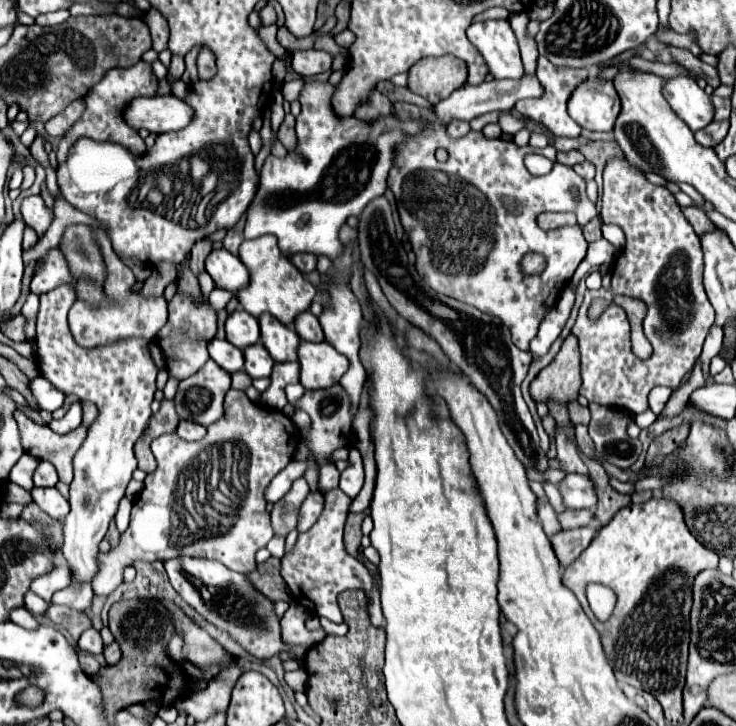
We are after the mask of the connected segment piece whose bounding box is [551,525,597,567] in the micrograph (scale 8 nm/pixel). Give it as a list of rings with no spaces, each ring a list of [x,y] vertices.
[[[597,525],[591,527],[579,527],[579,529],[569,529],[569,531],[561,531],[557,535],[551,537],[551,545],[557,553],[557,559],[563,567],[567,567],[569,563],[573,563],[593,541],[597,533]]]

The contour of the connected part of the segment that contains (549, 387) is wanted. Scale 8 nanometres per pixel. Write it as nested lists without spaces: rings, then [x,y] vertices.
[[[567,335],[557,357],[539,371],[539,375],[531,381],[531,397],[535,401],[547,401],[549,397],[559,403],[569,403],[577,399],[581,387],[579,375],[579,347],[577,337]]]

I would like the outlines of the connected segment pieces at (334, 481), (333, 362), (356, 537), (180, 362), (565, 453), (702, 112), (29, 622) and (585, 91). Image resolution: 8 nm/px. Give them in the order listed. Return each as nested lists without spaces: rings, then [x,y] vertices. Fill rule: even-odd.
[[[333,463],[327,465],[319,465],[319,491],[327,493],[331,489],[335,489],[339,485],[339,471]]]
[[[301,341],[297,355],[301,367],[299,383],[305,389],[327,389],[335,385],[349,367],[347,357],[337,353],[335,347],[331,347],[327,341]]]
[[[349,513],[347,523],[345,523],[345,547],[355,557],[361,557],[359,555],[359,547],[361,547],[361,523],[363,523],[365,515],[367,513]]]
[[[175,293],[175,297],[169,301],[169,321],[159,329],[155,337],[157,345],[163,351],[169,375],[181,381],[197,373],[209,359],[207,343],[215,337],[215,333],[217,333],[217,313],[209,305],[209,299],[203,297],[201,301],[195,301],[191,295]]]
[[[569,423],[567,427],[555,425],[555,437],[557,437],[557,457],[563,465],[565,473],[587,473],[587,465],[583,463],[577,443],[575,443],[575,425]]]
[[[675,77],[663,87],[663,95],[671,109],[691,127],[699,131],[713,121],[715,107],[709,95],[691,77]]]
[[[25,607],[13,609],[10,612],[9,619],[23,627],[23,629],[37,629],[39,627],[37,619]]]
[[[591,73],[571,95],[569,115],[589,131],[611,131],[621,111],[619,95],[613,81]]]

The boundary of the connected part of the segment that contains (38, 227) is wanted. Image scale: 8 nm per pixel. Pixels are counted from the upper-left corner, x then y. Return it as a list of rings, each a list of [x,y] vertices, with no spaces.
[[[33,195],[33,197],[27,197],[21,205],[21,215],[23,215],[23,221],[27,227],[35,229],[35,233],[41,237],[47,227],[51,225],[53,221],[53,211],[43,203],[43,199],[39,195]]]

